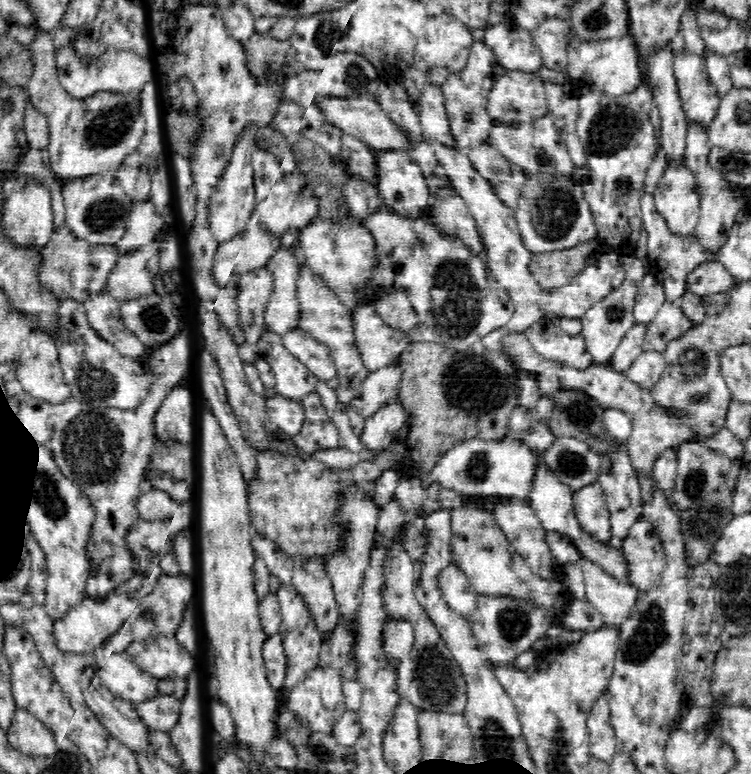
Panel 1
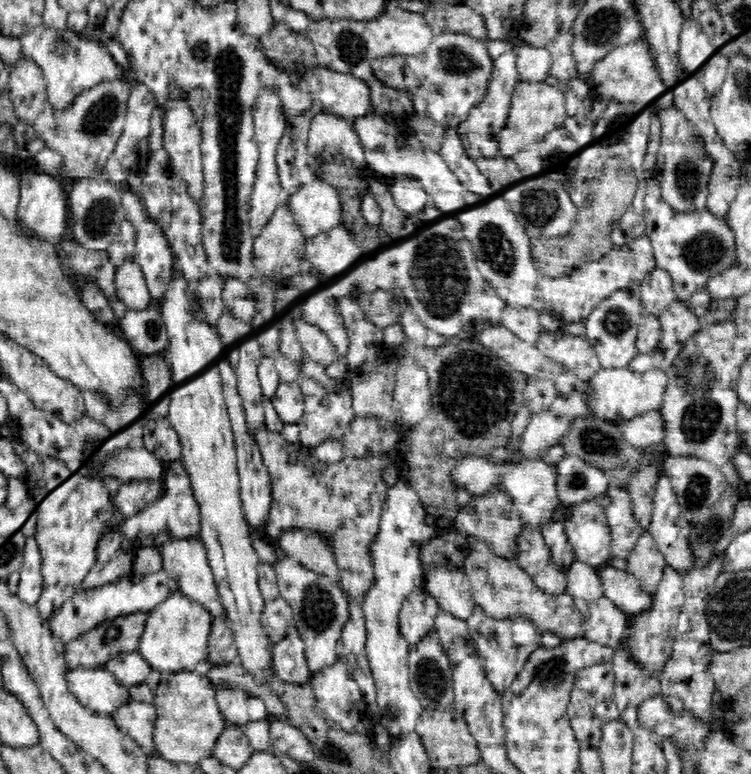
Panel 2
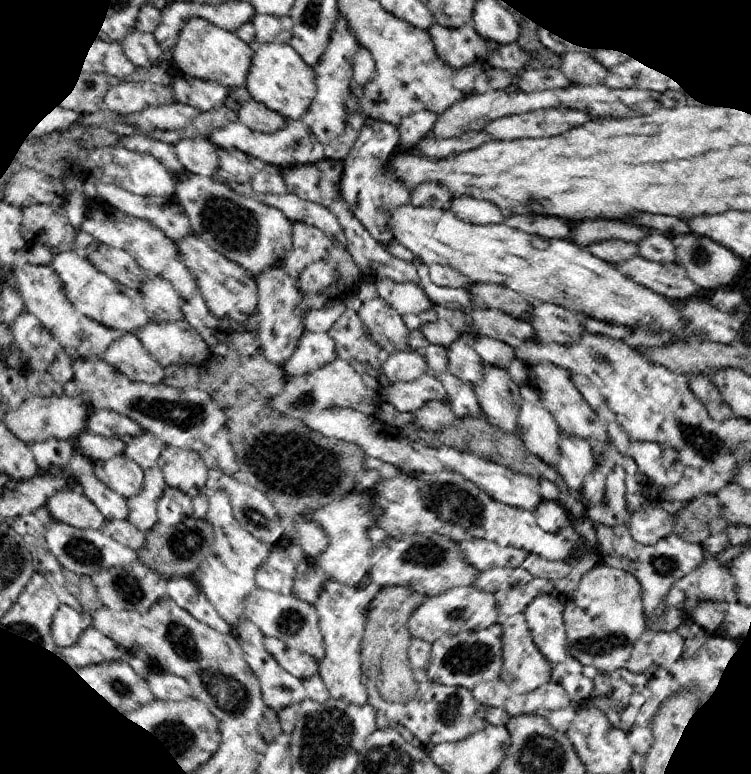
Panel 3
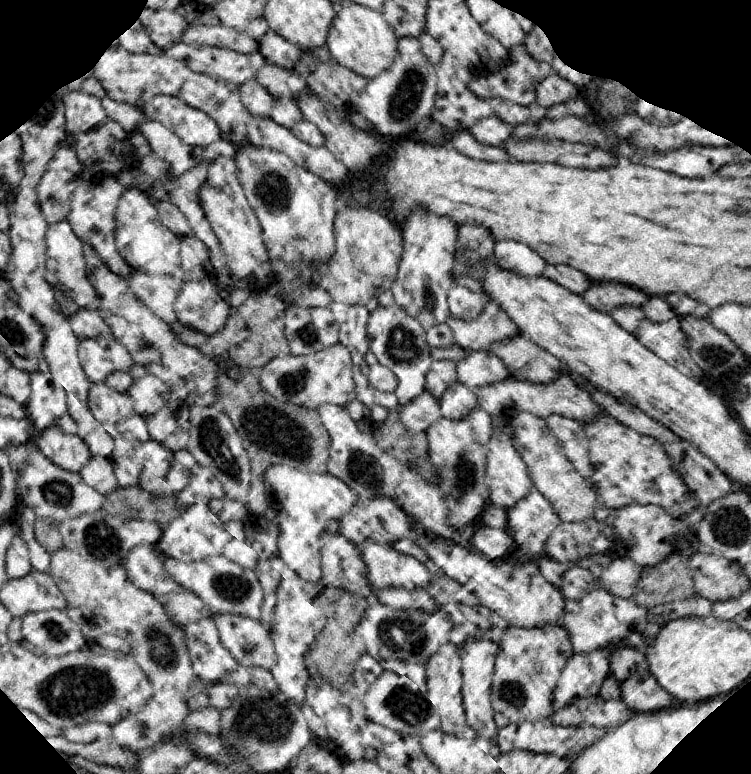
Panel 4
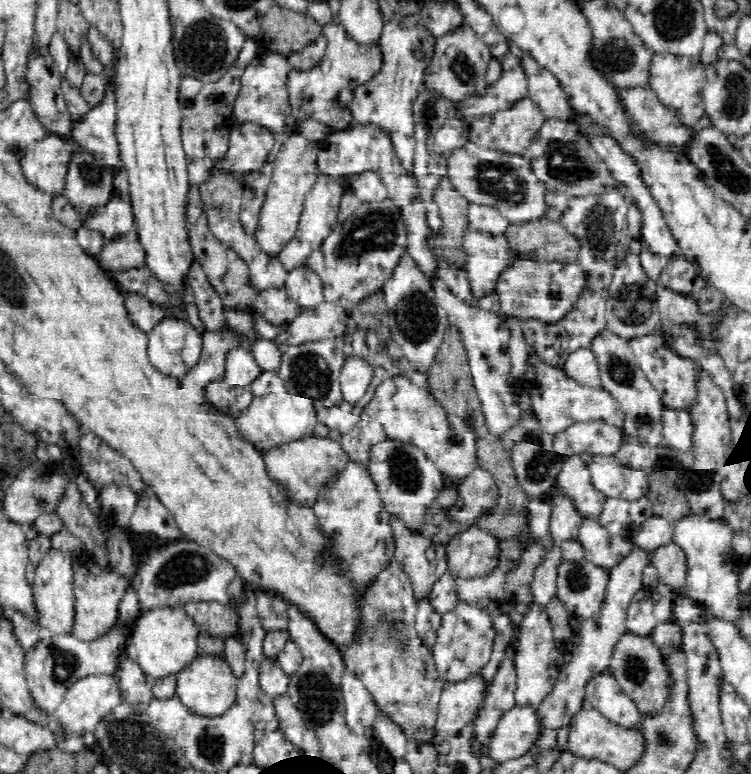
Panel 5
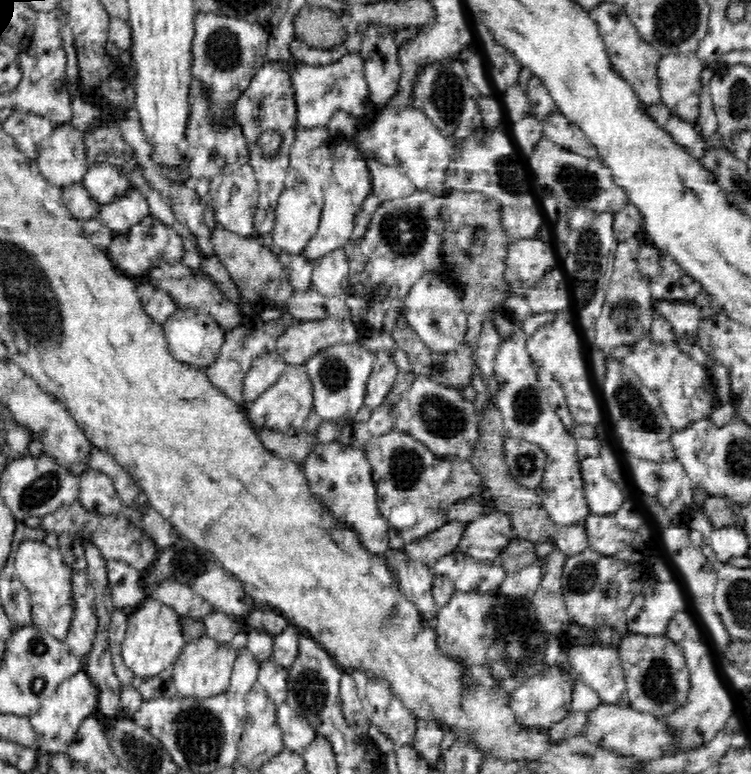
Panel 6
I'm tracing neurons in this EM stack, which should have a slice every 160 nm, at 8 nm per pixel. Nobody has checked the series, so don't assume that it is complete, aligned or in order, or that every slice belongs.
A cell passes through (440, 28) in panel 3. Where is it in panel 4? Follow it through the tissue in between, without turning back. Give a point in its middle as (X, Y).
(516, 82)

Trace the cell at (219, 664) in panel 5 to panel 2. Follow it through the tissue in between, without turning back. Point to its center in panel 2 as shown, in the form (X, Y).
(189, 721)

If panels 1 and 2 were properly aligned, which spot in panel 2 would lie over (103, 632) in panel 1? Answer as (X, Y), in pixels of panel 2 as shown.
(84, 626)

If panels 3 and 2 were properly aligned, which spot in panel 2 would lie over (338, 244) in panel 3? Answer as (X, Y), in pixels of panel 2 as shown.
(262, 483)

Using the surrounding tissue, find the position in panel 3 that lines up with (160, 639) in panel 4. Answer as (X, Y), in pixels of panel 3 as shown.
(225, 680)

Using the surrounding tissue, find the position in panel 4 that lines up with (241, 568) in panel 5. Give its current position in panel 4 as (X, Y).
(358, 144)

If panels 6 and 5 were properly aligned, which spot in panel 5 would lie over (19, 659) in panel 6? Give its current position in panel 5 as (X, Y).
(29, 661)

